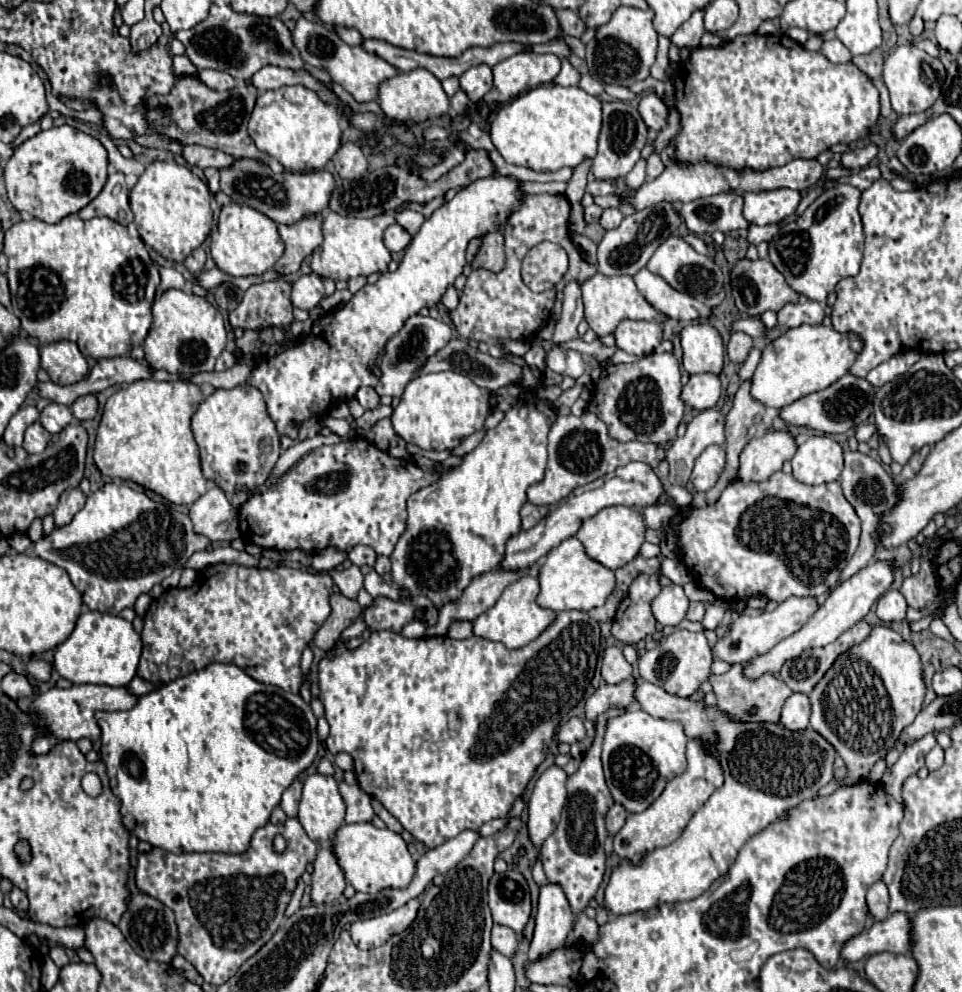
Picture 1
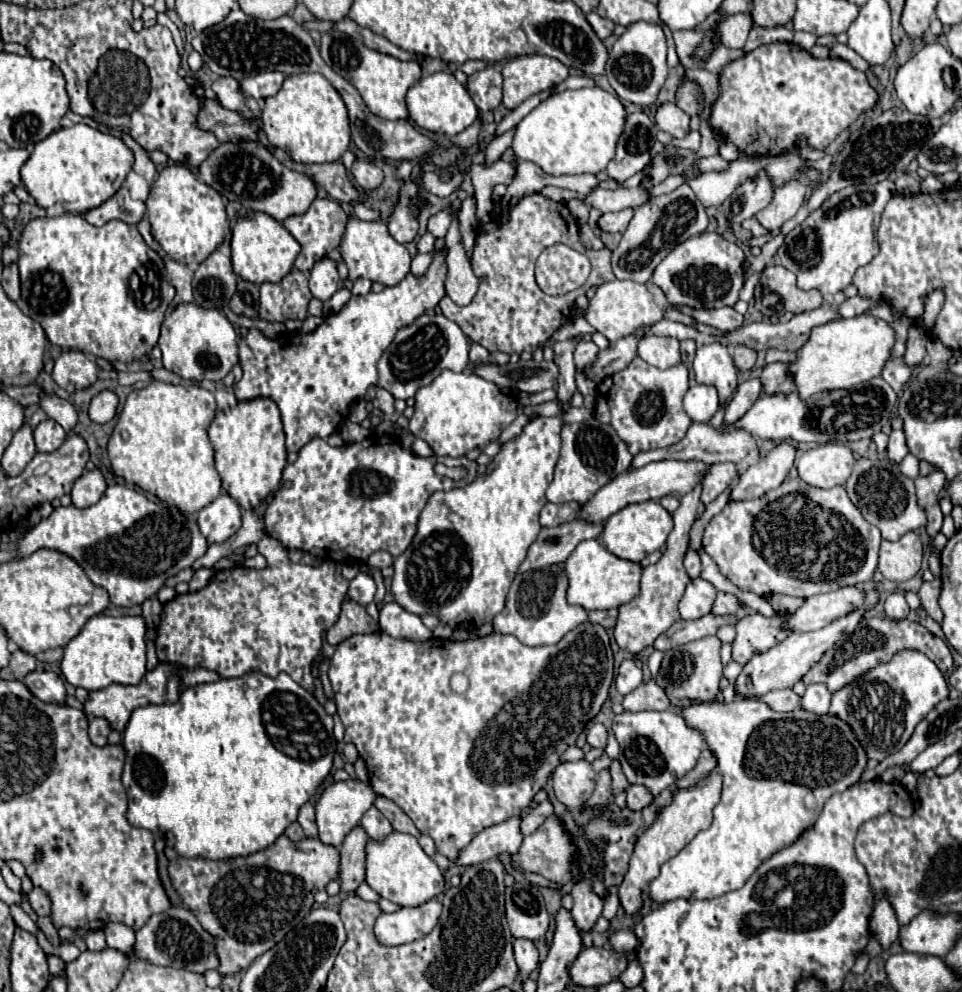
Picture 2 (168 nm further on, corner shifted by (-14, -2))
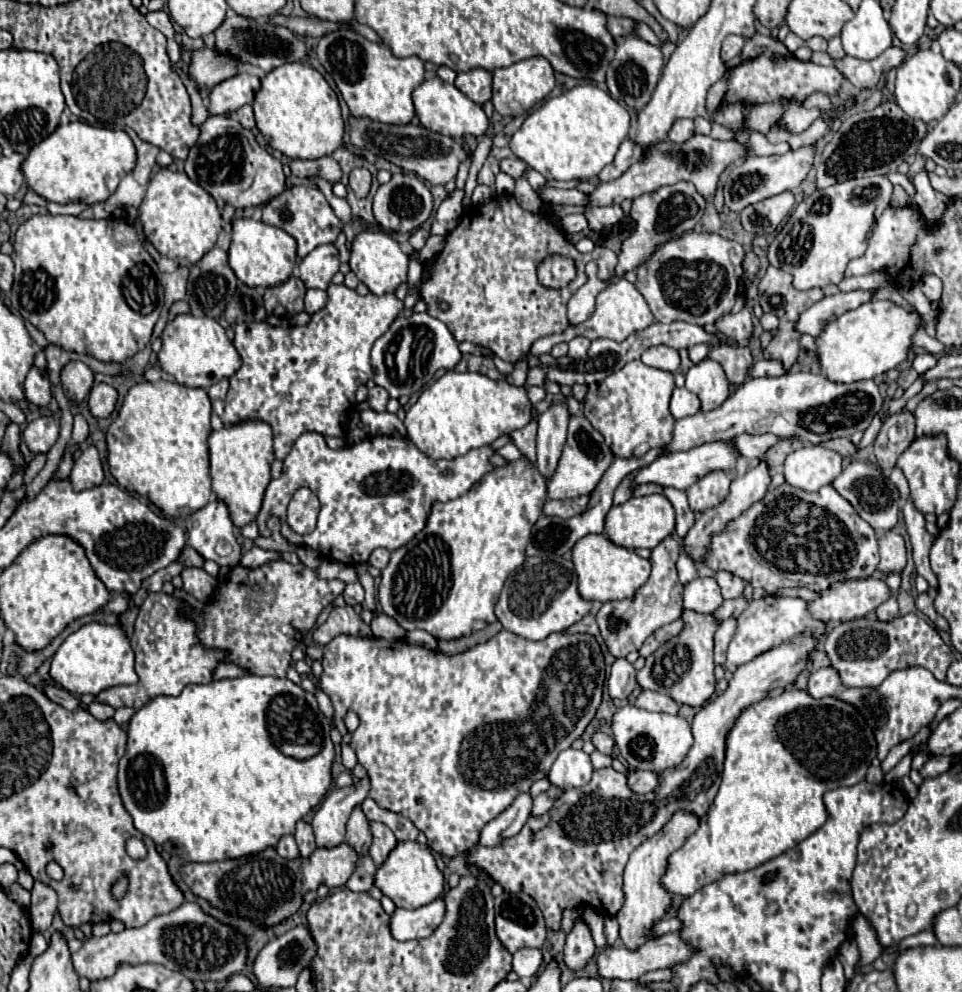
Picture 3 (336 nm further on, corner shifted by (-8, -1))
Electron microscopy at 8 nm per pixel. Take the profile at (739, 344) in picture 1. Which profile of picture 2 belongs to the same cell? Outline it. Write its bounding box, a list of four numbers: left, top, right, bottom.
[732,345,756,371]

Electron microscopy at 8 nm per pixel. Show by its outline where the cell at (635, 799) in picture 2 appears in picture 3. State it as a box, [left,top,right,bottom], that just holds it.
[628,770,658,794]

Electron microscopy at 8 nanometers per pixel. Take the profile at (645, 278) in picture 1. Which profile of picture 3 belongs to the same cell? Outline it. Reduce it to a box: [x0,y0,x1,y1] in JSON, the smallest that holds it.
[714,308,752,346]

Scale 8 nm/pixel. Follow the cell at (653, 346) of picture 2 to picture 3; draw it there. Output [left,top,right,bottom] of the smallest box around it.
[642,344,680,372]

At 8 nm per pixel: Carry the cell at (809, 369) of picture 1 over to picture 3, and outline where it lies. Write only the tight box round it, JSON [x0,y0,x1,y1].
[816,300,920,384]

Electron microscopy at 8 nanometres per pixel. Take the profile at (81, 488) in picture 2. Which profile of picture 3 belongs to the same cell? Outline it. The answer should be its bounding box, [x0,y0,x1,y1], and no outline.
[70,446,104,492]

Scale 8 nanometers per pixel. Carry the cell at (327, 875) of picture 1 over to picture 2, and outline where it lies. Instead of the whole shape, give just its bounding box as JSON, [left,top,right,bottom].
[340,825,366,893]

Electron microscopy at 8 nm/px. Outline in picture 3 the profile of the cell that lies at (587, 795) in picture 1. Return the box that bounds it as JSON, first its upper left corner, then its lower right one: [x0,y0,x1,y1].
[564,920,594,970]

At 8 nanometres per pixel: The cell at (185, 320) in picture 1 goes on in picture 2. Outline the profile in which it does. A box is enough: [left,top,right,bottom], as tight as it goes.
[160,303,238,381]

